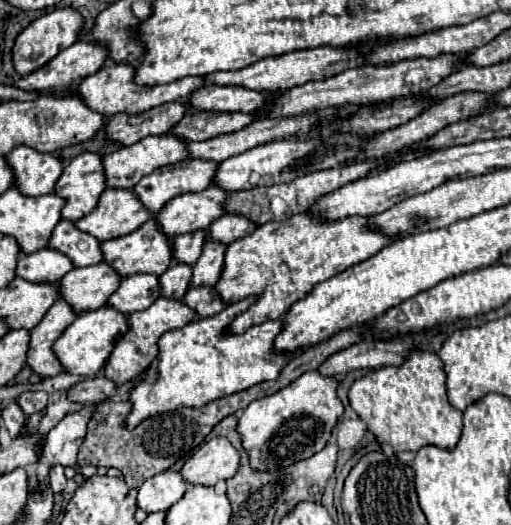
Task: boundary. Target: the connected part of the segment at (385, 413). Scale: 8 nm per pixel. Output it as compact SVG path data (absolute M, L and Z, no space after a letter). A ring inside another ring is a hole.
M413 350L407 356L403 366L385 366L367 374L365 378L355 380L349 390L349 402L351 402L351 408L357 412L357 416L367 424L367 430L377 438L377 442L389 444L395 452L405 452L405 450L417 452L423 446L453 450L461 438L463 414L447 402L443 362L437 354L429 350Z

